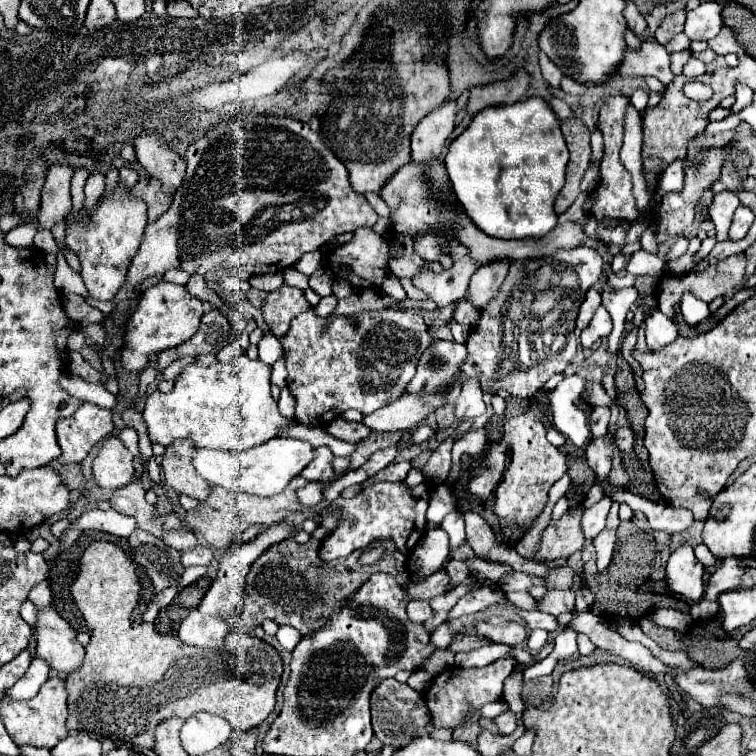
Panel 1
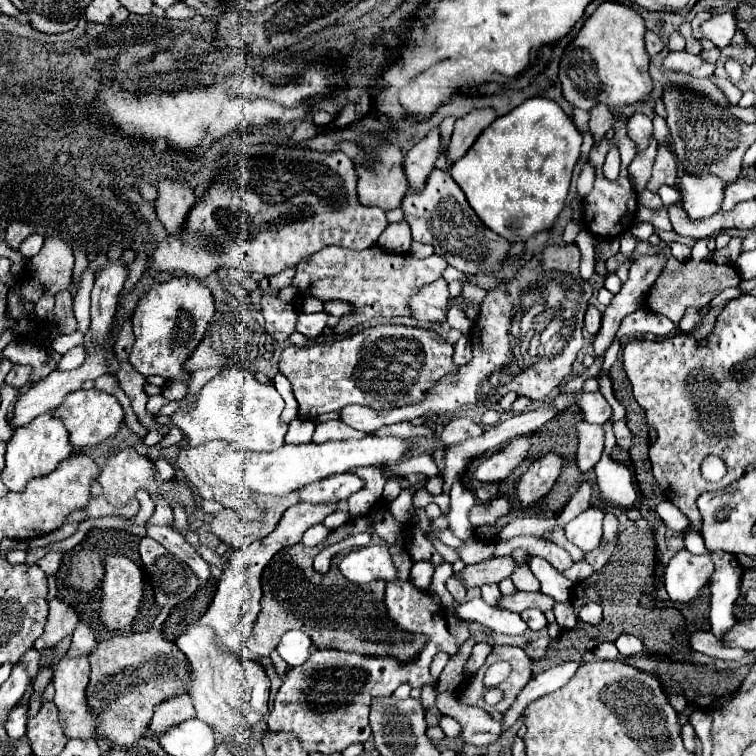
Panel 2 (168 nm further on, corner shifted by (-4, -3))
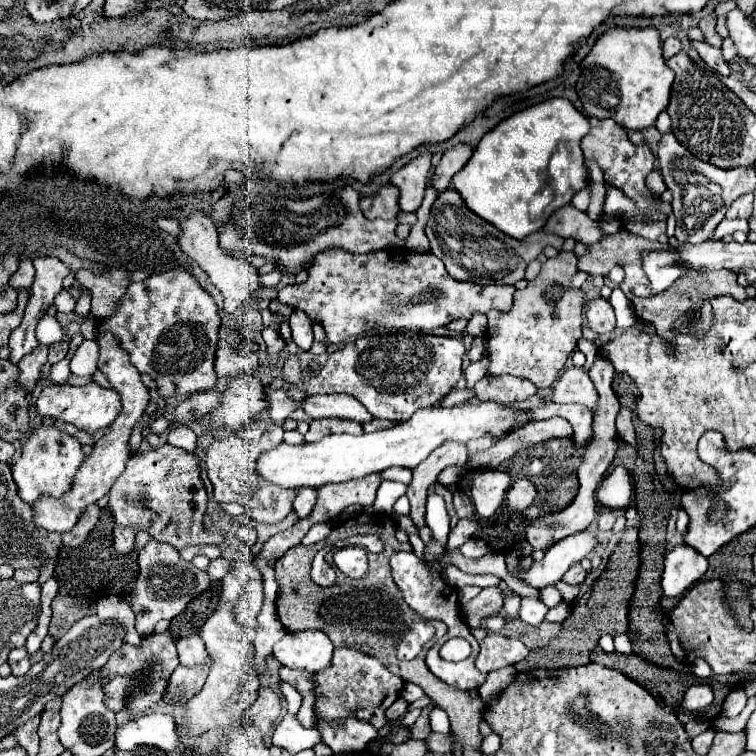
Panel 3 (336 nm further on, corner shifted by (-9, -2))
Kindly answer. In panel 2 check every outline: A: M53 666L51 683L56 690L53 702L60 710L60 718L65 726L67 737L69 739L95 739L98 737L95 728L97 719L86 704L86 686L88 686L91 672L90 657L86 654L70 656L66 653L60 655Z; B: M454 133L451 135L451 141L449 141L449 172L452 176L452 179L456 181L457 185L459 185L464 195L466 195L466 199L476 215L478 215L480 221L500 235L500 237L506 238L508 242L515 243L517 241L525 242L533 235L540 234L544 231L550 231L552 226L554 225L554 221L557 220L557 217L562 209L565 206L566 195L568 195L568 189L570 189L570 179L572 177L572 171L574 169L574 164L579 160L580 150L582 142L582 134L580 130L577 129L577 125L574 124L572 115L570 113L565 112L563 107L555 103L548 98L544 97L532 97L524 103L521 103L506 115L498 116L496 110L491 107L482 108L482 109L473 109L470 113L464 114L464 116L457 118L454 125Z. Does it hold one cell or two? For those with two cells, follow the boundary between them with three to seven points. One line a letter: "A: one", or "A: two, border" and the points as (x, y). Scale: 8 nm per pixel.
A: one
B: two, border (499, 116), (475, 139), (464, 154), (450, 164)

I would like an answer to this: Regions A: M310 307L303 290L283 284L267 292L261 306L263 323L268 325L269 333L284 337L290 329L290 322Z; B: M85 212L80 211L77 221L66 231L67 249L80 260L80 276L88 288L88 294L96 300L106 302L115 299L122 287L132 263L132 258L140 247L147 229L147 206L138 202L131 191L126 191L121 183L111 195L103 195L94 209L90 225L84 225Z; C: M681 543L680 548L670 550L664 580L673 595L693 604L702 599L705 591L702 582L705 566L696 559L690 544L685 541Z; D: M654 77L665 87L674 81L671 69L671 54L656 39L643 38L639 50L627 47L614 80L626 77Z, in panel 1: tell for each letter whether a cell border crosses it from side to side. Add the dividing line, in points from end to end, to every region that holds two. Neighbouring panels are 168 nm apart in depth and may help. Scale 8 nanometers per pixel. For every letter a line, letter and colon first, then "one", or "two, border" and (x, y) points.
A: one
B: one
C: one
D: one

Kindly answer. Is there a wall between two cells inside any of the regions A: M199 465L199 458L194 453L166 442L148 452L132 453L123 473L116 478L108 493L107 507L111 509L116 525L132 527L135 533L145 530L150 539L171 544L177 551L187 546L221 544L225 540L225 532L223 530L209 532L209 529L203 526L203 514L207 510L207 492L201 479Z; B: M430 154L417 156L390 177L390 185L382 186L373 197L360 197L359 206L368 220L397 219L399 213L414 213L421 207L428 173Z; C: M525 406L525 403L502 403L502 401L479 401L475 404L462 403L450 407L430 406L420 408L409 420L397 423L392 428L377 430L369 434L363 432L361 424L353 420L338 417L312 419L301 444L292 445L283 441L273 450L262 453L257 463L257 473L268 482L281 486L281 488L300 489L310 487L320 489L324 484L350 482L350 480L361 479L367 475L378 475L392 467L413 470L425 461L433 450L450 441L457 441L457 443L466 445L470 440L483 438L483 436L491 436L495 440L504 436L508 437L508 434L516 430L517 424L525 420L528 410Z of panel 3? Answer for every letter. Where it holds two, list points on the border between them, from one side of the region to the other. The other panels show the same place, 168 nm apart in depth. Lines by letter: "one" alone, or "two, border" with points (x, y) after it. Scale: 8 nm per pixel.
A: one
B: two, border (391, 184), (398, 191), (397, 207), (400, 212)
C: two, border (363, 433), (328, 433), (317, 441), (303, 441)

